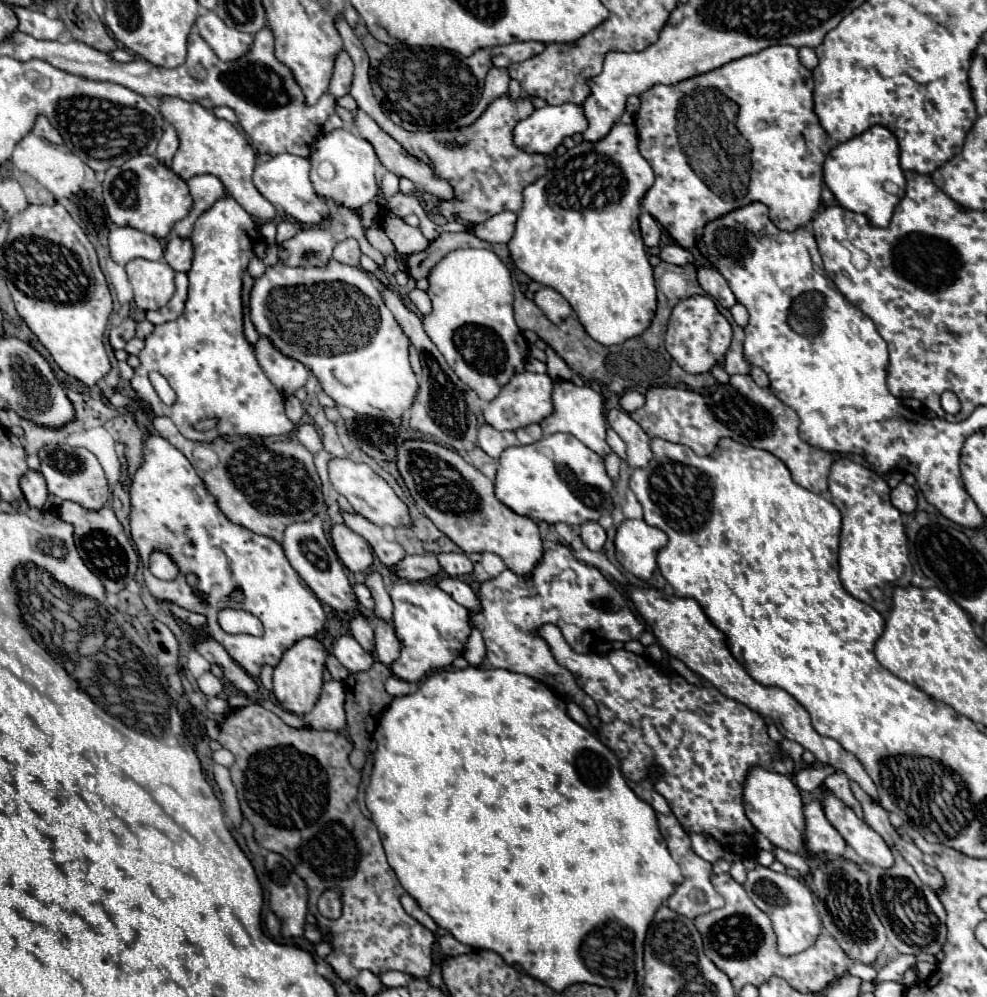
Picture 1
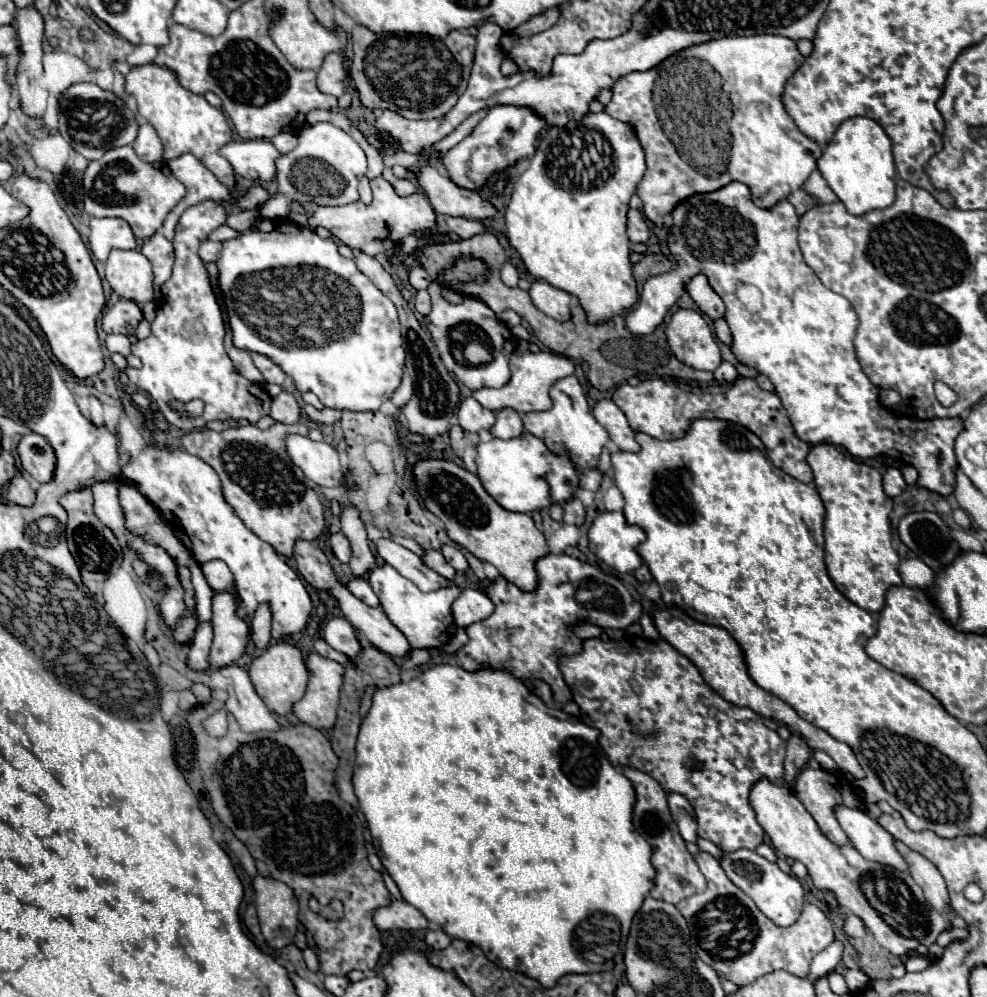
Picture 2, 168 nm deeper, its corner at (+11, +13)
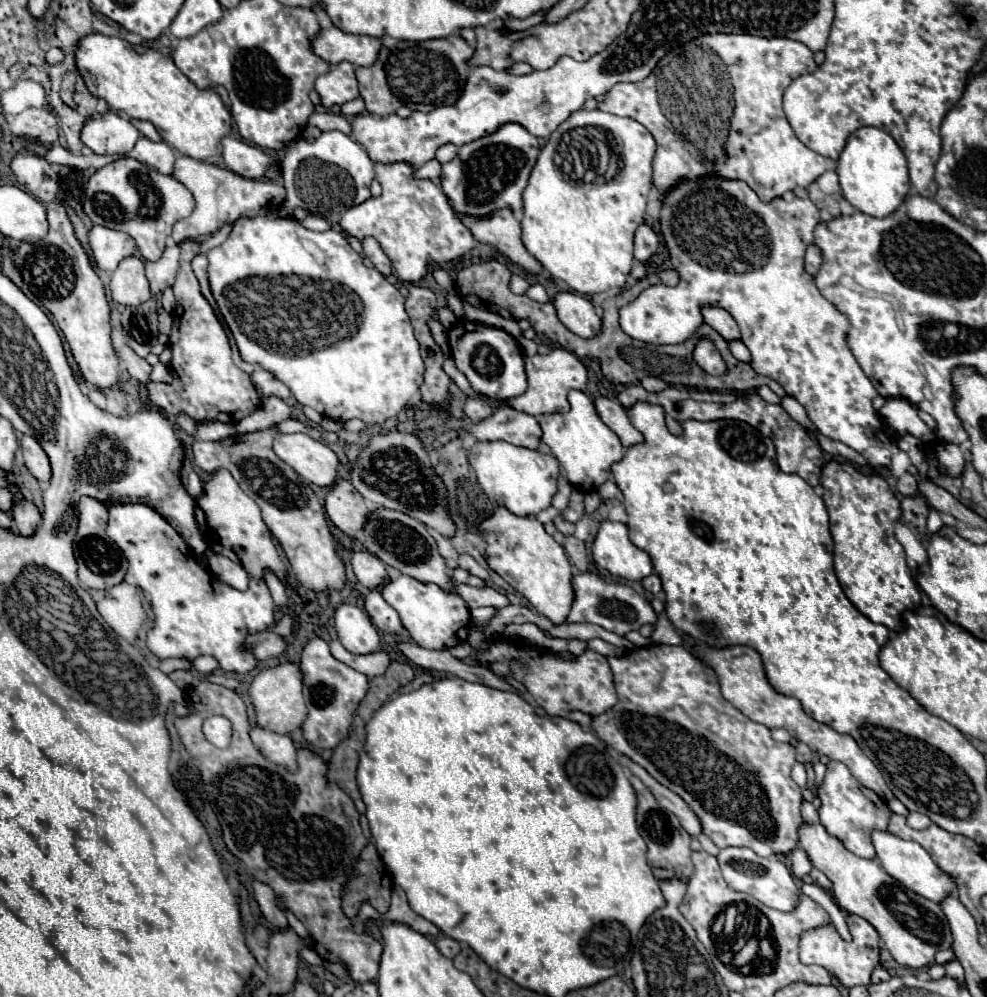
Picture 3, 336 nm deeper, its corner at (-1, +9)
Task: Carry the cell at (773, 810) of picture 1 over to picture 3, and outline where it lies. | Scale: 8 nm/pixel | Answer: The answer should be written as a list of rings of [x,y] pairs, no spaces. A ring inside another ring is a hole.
[[[820,822],[800,824],[798,848],[806,852],[814,868],[822,870],[830,878],[832,894],[838,906],[850,914],[868,920],[876,928],[898,964],[910,968],[924,968],[934,962],[934,954],[938,950],[950,948],[952,932],[940,906],[936,902],[920,898],[916,892],[908,890],[900,882],[896,886],[896,880],[880,868],[878,860],[866,860],[852,854],[836,836],[828,834]]]

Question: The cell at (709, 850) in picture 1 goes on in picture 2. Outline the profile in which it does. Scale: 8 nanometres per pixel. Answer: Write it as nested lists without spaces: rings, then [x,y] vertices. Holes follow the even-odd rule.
[[[670,792],[668,794],[668,808],[672,812],[674,822],[678,824],[680,836],[686,842],[696,842],[696,838],[698,838],[696,836],[696,816],[694,816],[694,810],[692,810],[690,802],[682,794]]]

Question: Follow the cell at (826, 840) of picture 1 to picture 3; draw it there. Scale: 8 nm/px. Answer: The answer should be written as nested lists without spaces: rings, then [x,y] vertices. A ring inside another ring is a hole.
[[[834,760],[828,762],[824,782],[818,788],[818,798],[820,798],[818,814],[820,814],[820,822],[824,824],[824,828],[832,836],[842,840],[842,844],[856,856],[876,858],[876,852],[874,852],[874,846],[870,840],[870,832],[874,828],[886,830],[886,826],[888,826],[890,810],[884,804],[884,800],[876,792],[860,786],[860,782],[850,774],[848,768],[842,762],[834,762]]]

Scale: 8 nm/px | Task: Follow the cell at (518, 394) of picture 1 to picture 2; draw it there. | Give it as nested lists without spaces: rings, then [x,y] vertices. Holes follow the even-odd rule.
[[[514,352],[510,358],[510,370],[512,370],[512,378],[506,386],[502,388],[480,388],[476,390],[472,396],[490,410],[502,410],[502,408],[514,408],[516,412],[524,414],[524,412],[532,412],[532,410],[550,410],[552,408],[552,400],[548,396],[550,388],[554,386],[556,380],[572,376],[575,371],[575,365],[572,360],[568,360],[566,356],[554,354],[554,352]]]

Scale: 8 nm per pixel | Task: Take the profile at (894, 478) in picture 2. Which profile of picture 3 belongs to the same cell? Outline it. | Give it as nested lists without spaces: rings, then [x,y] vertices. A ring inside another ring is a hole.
[[[906,472],[906,474],[902,474],[900,478],[898,478],[898,492],[902,494],[902,496],[914,496],[914,494],[918,494],[918,486],[916,486],[916,478],[910,474],[910,472]]]

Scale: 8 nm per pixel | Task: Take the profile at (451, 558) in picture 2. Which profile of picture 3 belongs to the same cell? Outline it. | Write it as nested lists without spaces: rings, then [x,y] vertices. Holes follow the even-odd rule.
[[[460,554],[460,558],[458,558],[458,566],[462,568],[462,570],[468,570],[470,574],[474,574],[474,576],[478,576],[478,578],[482,578],[482,580],[490,580],[490,576],[488,576],[488,572],[472,558],[472,556],[468,556],[468,554]]]

